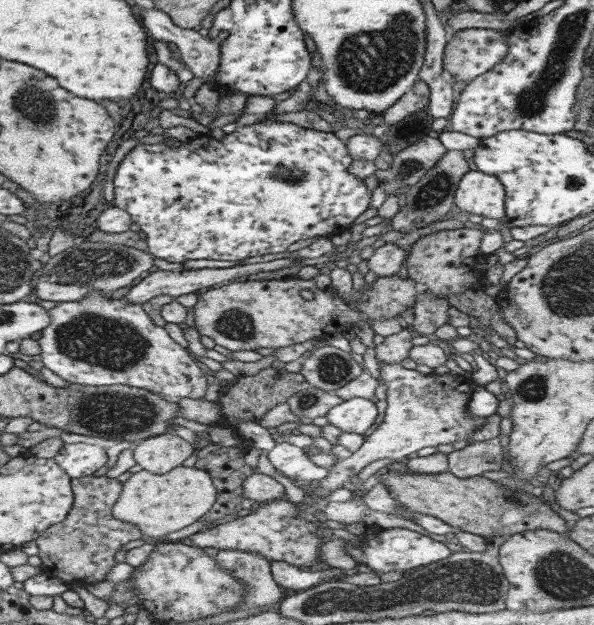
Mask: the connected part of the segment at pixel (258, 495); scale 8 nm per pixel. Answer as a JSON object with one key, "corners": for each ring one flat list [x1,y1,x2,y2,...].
{"corners":[[254,472,242,482,243,497,252,499,256,505,286,497,284,486,272,476]]}

